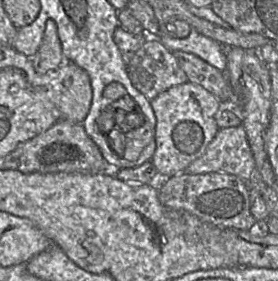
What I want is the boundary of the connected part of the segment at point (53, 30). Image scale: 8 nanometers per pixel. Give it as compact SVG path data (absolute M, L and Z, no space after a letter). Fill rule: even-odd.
M48 19L45 24L44 37L37 53L32 57L35 71L44 74L55 70L65 61L61 42L55 22Z

